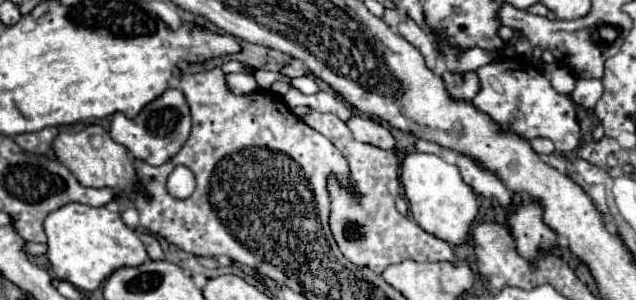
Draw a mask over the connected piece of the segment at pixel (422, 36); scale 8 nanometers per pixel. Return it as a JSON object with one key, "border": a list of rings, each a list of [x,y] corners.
{"border":[[[409,17],[399,23],[397,31],[399,31],[401,37],[405,37],[411,45],[415,45],[415,47],[421,51],[421,55],[425,57],[427,67],[433,69],[433,67],[435,67],[435,59],[437,59],[437,49],[435,49],[435,45],[433,45],[429,33],[427,33],[425,29],[421,29],[421,27],[419,27],[413,19],[409,19]]]}

